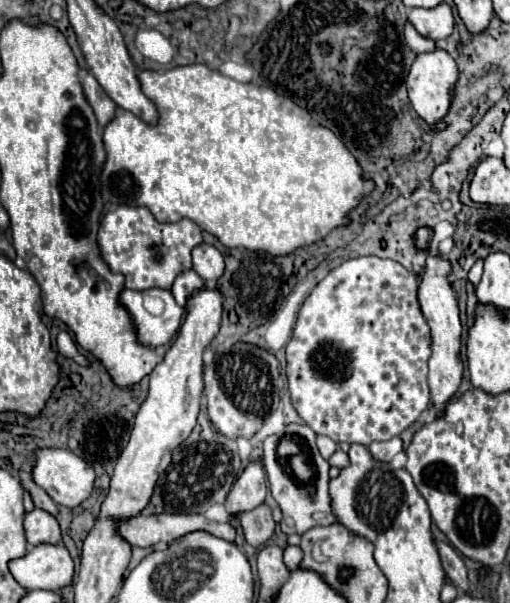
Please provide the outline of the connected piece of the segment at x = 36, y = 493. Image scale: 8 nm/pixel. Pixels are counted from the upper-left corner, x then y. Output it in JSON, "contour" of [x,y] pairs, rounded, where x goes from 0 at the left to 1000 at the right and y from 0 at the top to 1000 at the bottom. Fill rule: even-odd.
{"contour":[[[35,784],[35,788],[43,791],[43,804],[47,804],[47,811],[59,814],[67,837],[78,841],[78,844],[90,844],[94,851],[106,854],[106,851],[110,851],[110,834],[94,824],[94,818],[90,818],[86,811],[75,811],[75,804],[67,804],[67,798],[59,798],[59,788],[55,788],[55,784]]]}

